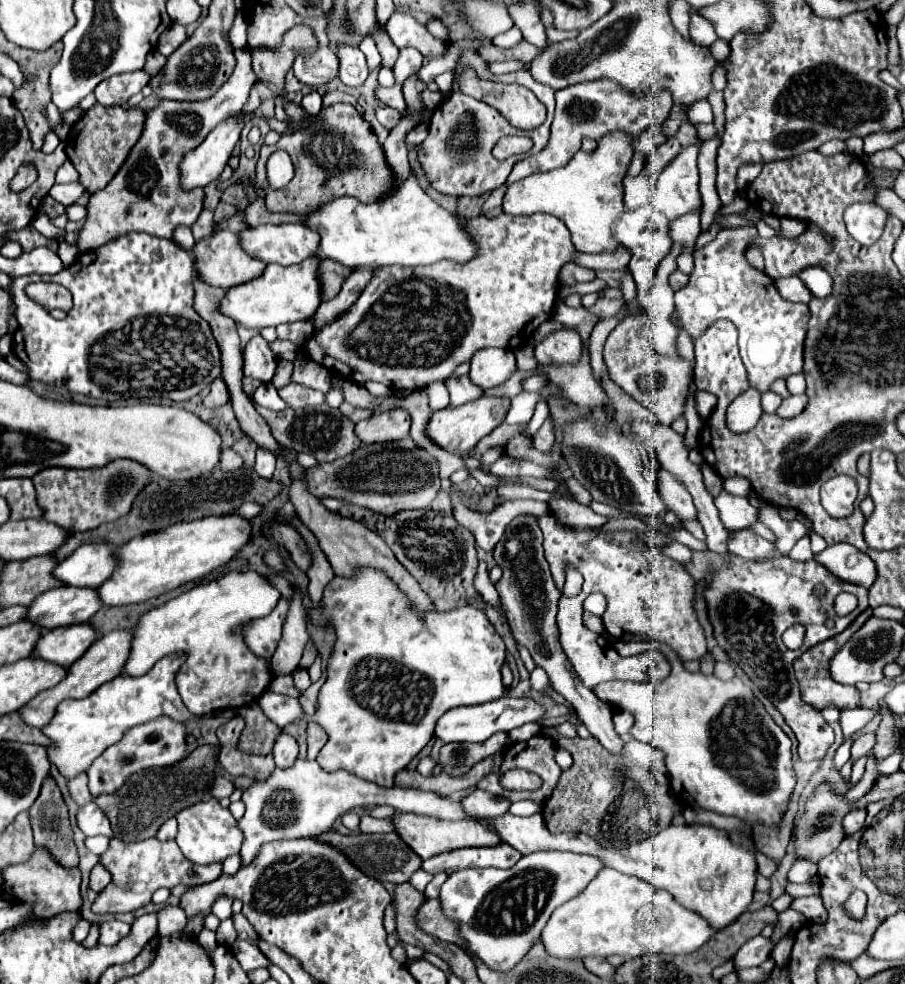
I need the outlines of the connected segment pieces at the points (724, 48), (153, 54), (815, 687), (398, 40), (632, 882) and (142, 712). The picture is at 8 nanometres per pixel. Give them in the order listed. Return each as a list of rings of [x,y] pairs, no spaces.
[[[717,39],[717,41],[711,45],[711,53],[713,53],[713,57],[715,57],[717,61],[723,61],[723,59],[727,57],[727,51],[731,51],[731,47],[729,47],[729,43],[723,41],[723,39]]]
[[[150,51],[146,57],[145,72],[155,77],[155,75],[161,71],[161,67],[165,65],[165,61],[167,61],[167,59],[165,59],[158,51]]]
[[[871,609],[863,611],[863,613],[851,623],[851,627],[847,627],[847,631],[839,633],[835,639],[827,639],[827,641],[819,643],[819,645],[811,647],[811,651],[805,651],[799,659],[795,659],[795,663],[793,663],[793,667],[795,667],[795,677],[797,677],[797,681],[799,681],[801,697],[803,697],[805,703],[809,703],[811,707],[815,707],[815,709],[819,709],[819,711],[825,709],[825,707],[831,705],[831,703],[835,703],[839,709],[853,709],[853,707],[859,707],[859,691],[857,691],[855,687],[839,685],[839,683],[835,683],[833,679],[829,679],[829,671],[827,671],[827,669],[829,669],[831,657],[839,651],[839,647],[843,647],[843,645],[849,641],[849,637],[851,637],[869,617],[871,617]]]
[[[395,11],[385,27],[397,47],[415,47],[430,60],[443,55],[449,47],[448,43],[433,37],[425,25],[417,23],[409,13],[403,11]]]
[[[605,867],[577,897],[563,903],[551,915],[549,923],[543,929],[541,941],[545,943],[549,955],[561,959],[609,957],[609,955],[639,957],[647,953],[691,953],[699,949],[703,943],[707,943],[715,933],[717,933],[715,927],[711,927],[699,913],[679,905],[667,891],[655,889],[639,877],[629,877]]]
[[[167,655],[159,659],[151,667],[151,671],[147,671],[141,677],[131,677],[127,673],[121,673],[117,679],[103,683],[97,691],[93,691],[85,699],[63,701],[57,707],[53,721],[47,727],[43,727],[43,733],[55,741],[55,745],[47,747],[49,761],[55,763],[67,779],[73,779],[75,775],[87,771],[93,759],[99,757],[103,749],[117,743],[123,737],[123,733],[135,725],[149,723],[151,719],[163,715],[177,719],[181,723],[203,719],[191,715],[179,697],[175,675],[179,673],[181,665],[183,665],[183,655]]]

